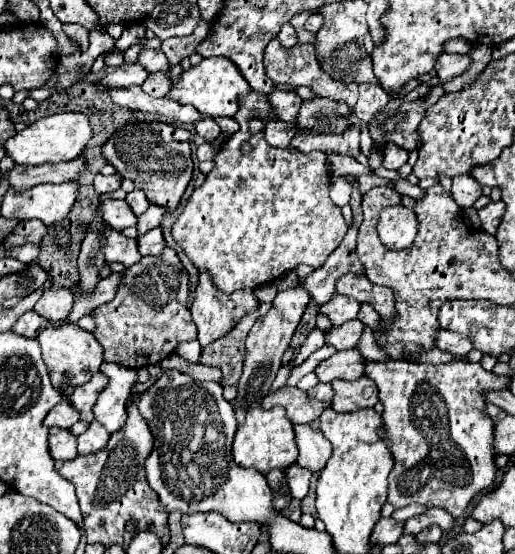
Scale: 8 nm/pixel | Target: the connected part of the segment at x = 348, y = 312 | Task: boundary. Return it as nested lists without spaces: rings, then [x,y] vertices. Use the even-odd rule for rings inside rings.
[[[335,294],[333,300],[329,300],[327,304],[321,306],[321,312],[329,316],[333,326],[341,326],[343,322],[357,318],[357,300]]]

